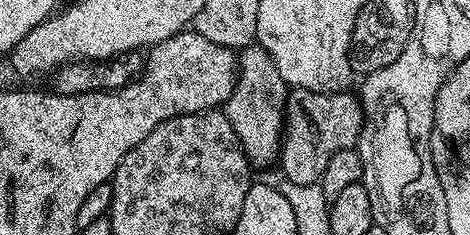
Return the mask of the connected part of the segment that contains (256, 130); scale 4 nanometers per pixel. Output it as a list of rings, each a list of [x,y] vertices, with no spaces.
[[[250,44],[240,51],[237,64],[237,82],[231,96],[226,100],[223,113],[235,128],[235,136],[240,140],[245,159],[250,167],[269,166],[278,161],[281,143],[285,133],[285,99],[287,87],[279,68],[271,56],[261,46]]]

